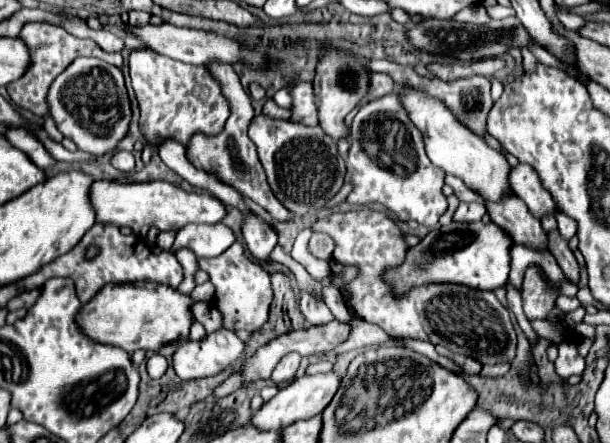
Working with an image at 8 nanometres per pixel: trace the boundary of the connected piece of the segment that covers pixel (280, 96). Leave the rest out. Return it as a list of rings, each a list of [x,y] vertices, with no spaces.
[[[288,83],[288,87],[284,87],[282,91],[276,91],[274,101],[276,101],[280,107],[286,107],[286,109],[292,107],[292,95],[290,95],[292,87],[294,87],[294,83]]]

